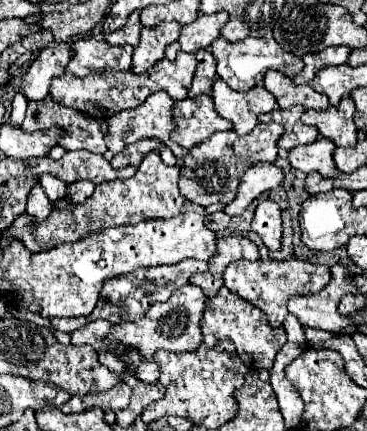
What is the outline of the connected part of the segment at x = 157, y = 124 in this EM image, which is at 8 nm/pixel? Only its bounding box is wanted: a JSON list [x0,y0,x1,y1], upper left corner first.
[106,93,176,153]

